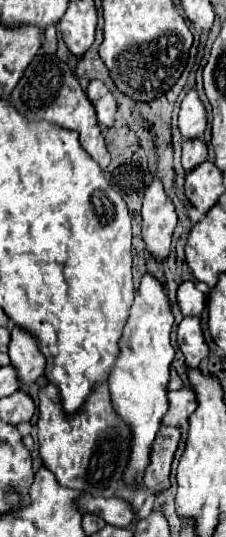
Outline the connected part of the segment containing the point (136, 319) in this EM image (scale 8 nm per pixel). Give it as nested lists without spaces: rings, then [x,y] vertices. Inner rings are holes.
[[[144,273],[140,277],[140,285],[134,295],[134,303],[130,307],[126,327],[118,341],[120,353],[108,377],[114,409],[132,429],[132,457],[124,475],[124,481],[128,485],[134,485],[138,473],[146,469],[152,441],[158,433],[160,419],[168,407],[168,379],[170,379],[170,363],[174,359],[174,349],[170,345],[172,325],[174,325],[174,315],[170,311],[170,301],[166,297],[164,285],[154,275]]]

